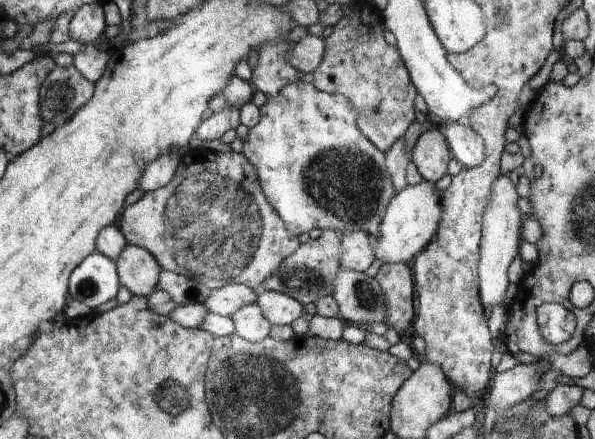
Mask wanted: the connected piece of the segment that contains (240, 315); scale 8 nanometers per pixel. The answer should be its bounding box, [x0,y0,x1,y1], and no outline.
[231,303,272,344]

